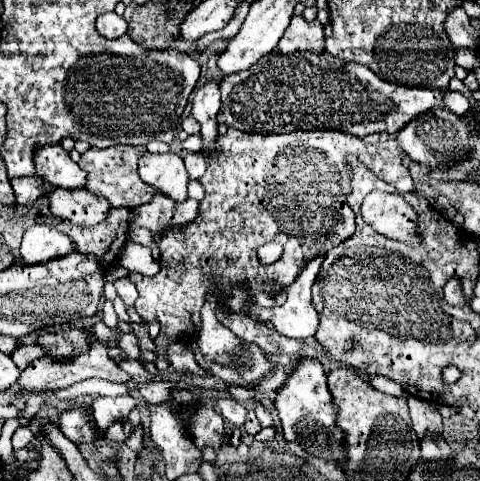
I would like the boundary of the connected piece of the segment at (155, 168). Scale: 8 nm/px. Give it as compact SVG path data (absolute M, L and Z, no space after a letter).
M172 150L164 154L146 152L138 162L138 172L140 178L160 194L170 196L176 202L188 198L188 172L180 154Z

